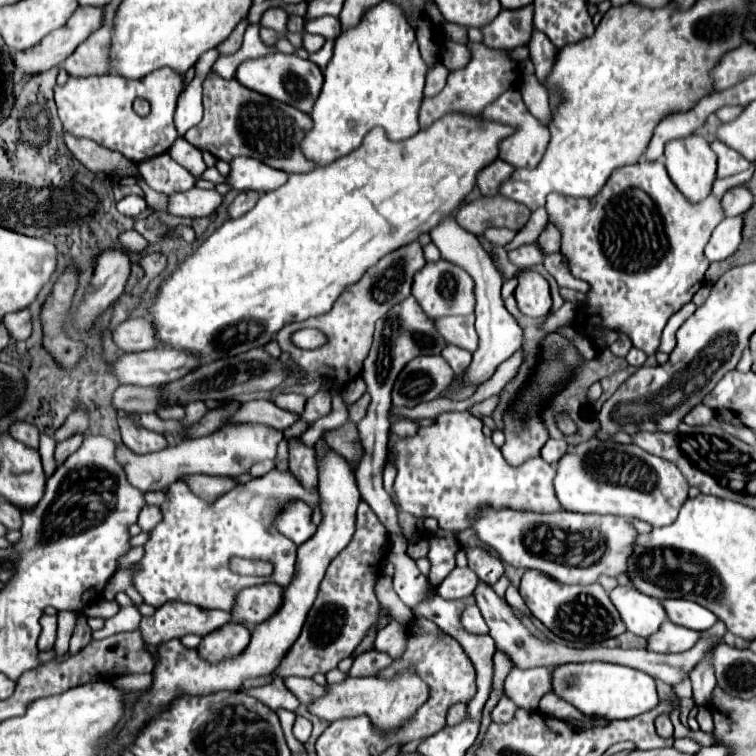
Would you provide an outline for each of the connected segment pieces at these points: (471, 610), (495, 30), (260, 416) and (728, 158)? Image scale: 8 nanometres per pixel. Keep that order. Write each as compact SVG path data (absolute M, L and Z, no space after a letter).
M476 604L468 606L462 612L462 626L472 634L488 634L488 626L484 624L484 618L480 616L480 610L476 608Z
M524 6L518 10L500 10L500 14L486 26L482 26L482 44L496 50L512 50L524 46L534 30L532 26L534 6Z
M250 400L244 402L234 416L226 422L226 424L234 424L234 422L254 422L254 424L266 424L272 426L276 430L284 430L288 426L292 426L298 420L296 414L286 412L282 408L278 408L274 402L270 400Z
M718 140L712 142L712 150L718 156L718 178L726 178L726 176L732 176L750 168L750 162L746 158L742 158L736 150L728 148L726 144Z

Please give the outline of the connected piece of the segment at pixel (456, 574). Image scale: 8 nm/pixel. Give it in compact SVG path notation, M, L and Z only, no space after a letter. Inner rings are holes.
M454 568L448 578L438 586L438 594L448 600L460 600L474 594L478 576L470 568Z

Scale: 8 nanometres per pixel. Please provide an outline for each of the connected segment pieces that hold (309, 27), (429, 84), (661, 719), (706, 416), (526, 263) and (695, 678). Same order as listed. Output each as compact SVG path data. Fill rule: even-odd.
M322 16L322 18L314 18L314 20L306 20L304 26L306 32L310 34L320 34L324 38L338 38L340 34L340 20L336 16Z
M438 64L436 68L430 68L428 70L428 76L426 76L426 88L424 88L424 96L426 98L432 98L436 96L438 92L442 92L442 88L446 86L446 80L448 80L448 70L444 64Z
M660 714L656 718L656 732L660 736L664 736L664 738L670 738L672 736L672 722L670 722L670 718L666 714Z
M698 404L696 408L692 408L686 416L684 416L684 422L690 424L690 426L698 426L698 424L710 424L714 420L714 412L704 406L704 404Z
M536 244L520 246L520 248L512 250L512 252L508 254L508 258L510 258L510 262L512 262L514 266L518 266L520 270L528 270L528 268L532 268L532 266L536 266L536 264L540 264L540 262L544 260L544 256L542 256L542 252L538 250Z
M710 652L706 654L706 658L692 670L690 676L692 682L692 690L694 690L694 700L698 706L710 706L712 702L712 692L716 688L716 678L714 678L714 670L710 664Z

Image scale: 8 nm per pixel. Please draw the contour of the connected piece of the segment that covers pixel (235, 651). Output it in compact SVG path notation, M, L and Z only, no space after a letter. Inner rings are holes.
M226 624L216 632L210 632L202 638L198 652L204 660L220 662L230 656L238 656L250 642L250 630L244 624Z

